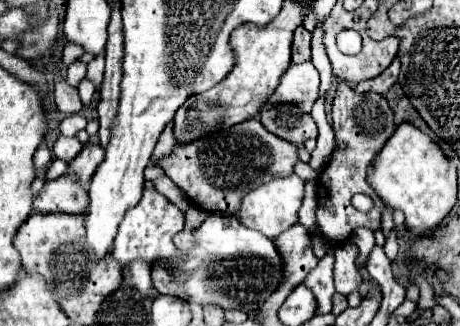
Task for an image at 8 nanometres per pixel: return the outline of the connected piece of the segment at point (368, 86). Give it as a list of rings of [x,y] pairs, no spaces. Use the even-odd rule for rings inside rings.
[[[395,58],[395,62],[387,70],[383,70],[377,78],[359,82],[355,86],[355,92],[377,92],[377,94],[385,94],[397,82],[399,70],[401,70],[401,62],[399,62],[399,58]]]

